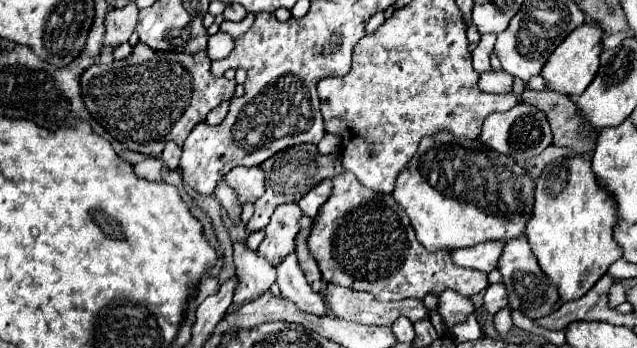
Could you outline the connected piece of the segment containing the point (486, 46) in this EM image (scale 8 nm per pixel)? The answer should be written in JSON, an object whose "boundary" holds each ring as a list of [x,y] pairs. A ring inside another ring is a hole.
{"boundary":[[[493,33],[482,34],[480,42],[476,49],[473,50],[472,57],[474,57],[474,69],[476,69],[478,73],[491,70],[490,54],[494,48],[496,38],[497,35]]]}

